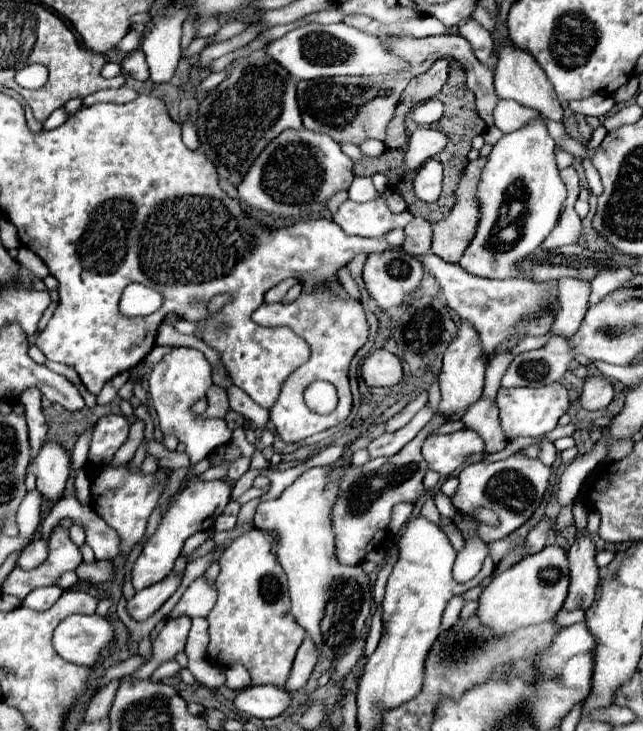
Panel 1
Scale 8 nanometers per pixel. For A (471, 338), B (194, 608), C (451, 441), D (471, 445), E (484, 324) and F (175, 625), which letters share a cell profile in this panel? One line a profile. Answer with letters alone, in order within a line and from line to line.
A
B
C D
E
F

